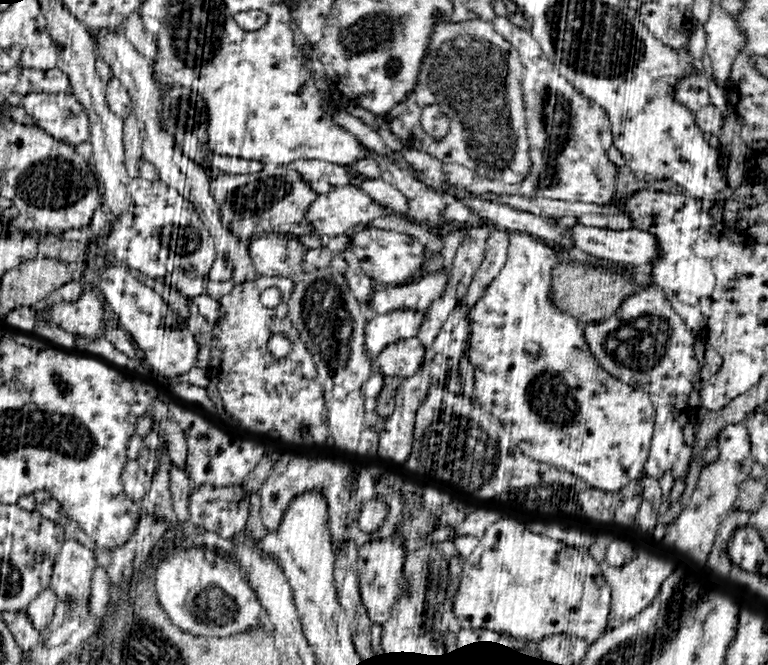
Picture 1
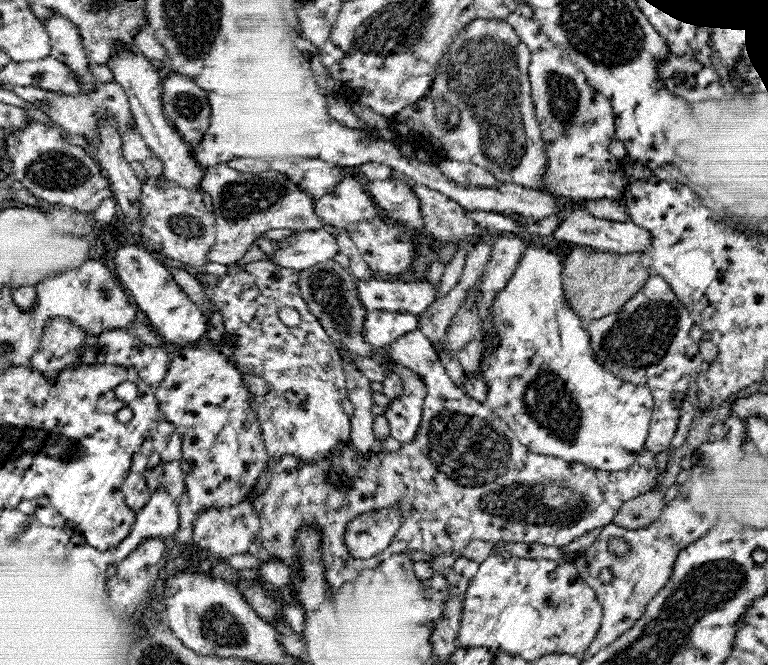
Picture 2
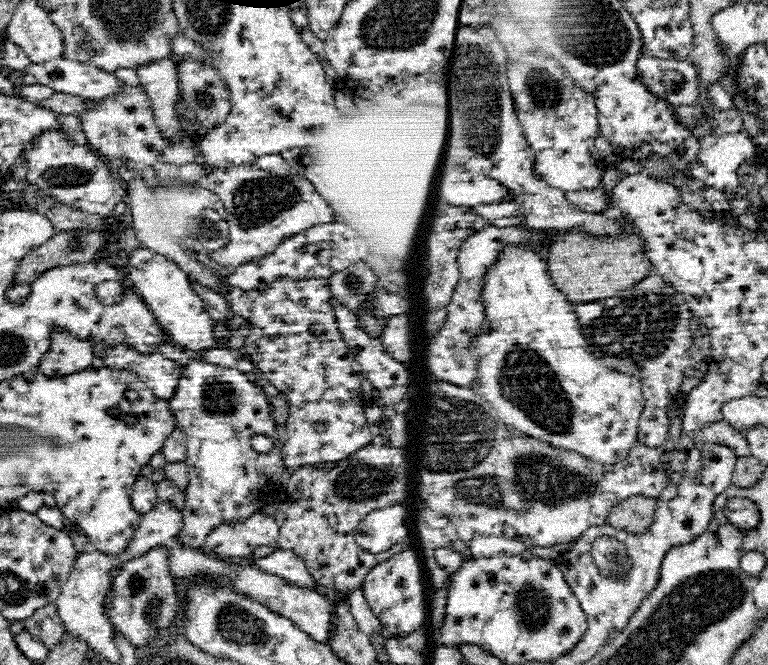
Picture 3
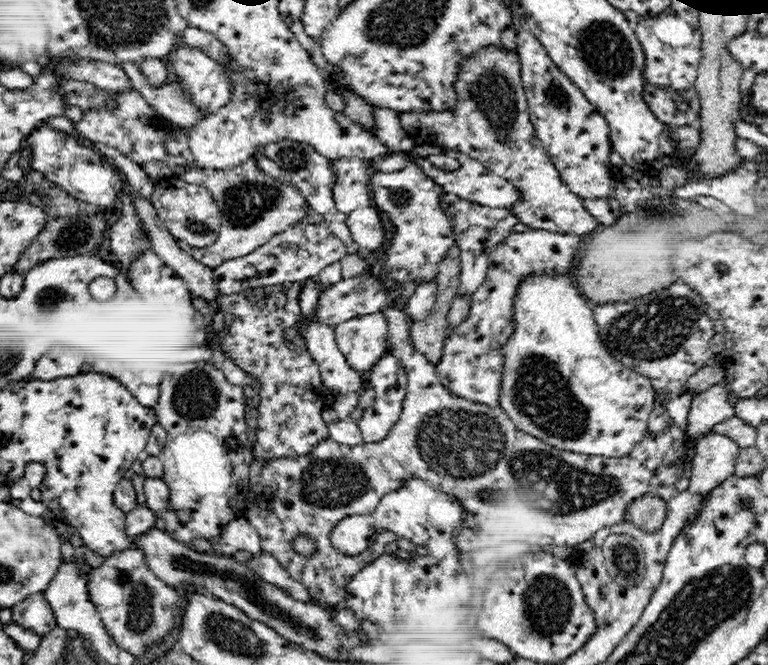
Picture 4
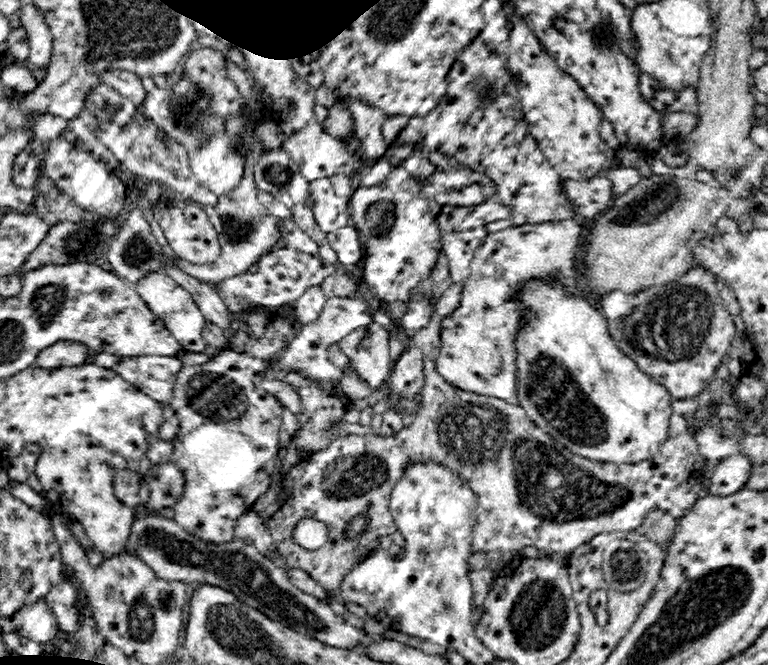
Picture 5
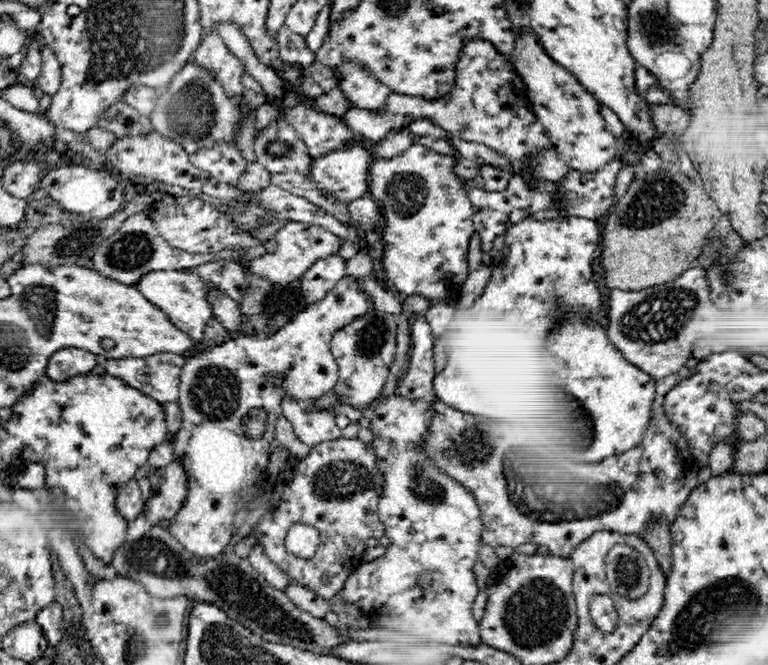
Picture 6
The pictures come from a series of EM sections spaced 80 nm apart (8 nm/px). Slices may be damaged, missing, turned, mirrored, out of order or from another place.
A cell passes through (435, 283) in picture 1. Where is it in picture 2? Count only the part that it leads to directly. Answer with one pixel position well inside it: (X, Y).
(376, 296)

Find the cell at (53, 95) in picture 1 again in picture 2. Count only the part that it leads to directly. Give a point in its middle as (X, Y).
(77, 115)

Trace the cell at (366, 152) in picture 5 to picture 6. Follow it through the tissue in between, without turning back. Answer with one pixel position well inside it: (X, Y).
(364, 92)

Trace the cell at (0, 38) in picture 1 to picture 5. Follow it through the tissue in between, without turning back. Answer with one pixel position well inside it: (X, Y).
(30, 18)

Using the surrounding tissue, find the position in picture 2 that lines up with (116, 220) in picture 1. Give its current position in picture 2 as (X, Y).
(121, 206)

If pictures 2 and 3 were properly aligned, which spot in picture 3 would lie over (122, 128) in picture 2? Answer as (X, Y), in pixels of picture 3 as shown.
(134, 127)

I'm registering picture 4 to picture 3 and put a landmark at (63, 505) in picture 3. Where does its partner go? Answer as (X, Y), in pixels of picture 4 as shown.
(49, 498)

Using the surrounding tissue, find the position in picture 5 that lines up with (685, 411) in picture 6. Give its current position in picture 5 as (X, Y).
(701, 434)

